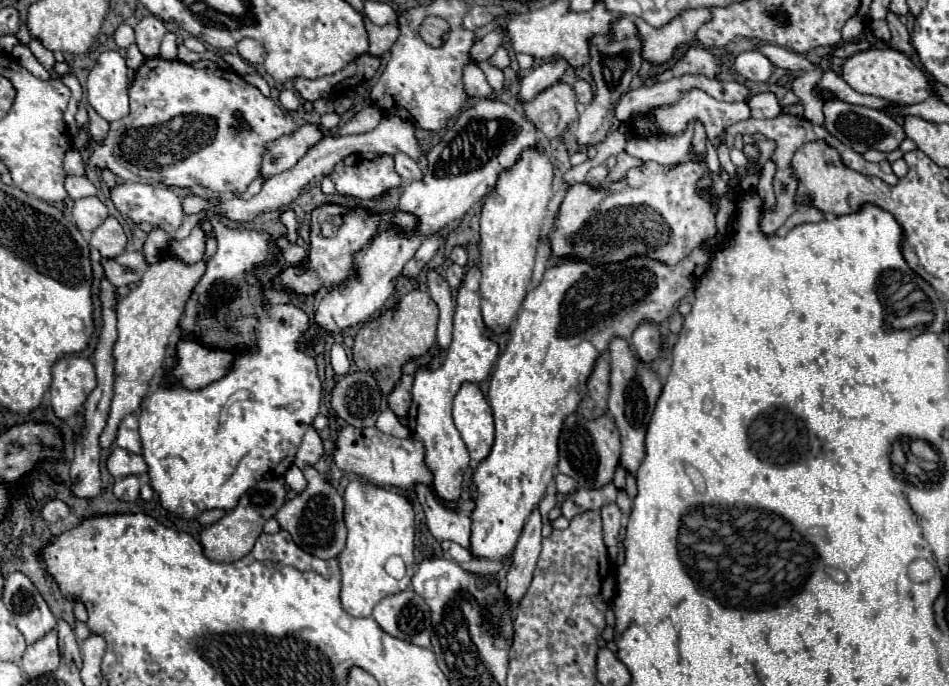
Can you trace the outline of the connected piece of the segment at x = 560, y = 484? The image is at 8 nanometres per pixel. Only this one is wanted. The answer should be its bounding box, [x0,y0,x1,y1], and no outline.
[556,473,576,493]

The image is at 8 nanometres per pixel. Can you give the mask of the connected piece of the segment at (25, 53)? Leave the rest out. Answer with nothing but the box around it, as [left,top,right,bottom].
[12,45,46,79]

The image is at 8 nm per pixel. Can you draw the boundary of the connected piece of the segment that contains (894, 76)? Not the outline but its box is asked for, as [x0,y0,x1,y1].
[842,49,932,105]

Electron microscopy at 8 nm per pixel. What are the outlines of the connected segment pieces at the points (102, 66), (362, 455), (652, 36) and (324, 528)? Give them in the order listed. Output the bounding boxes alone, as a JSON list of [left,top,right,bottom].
[[86,51,128,119],[334,425,432,489],[636,8,711,63],[276,467,346,559]]

